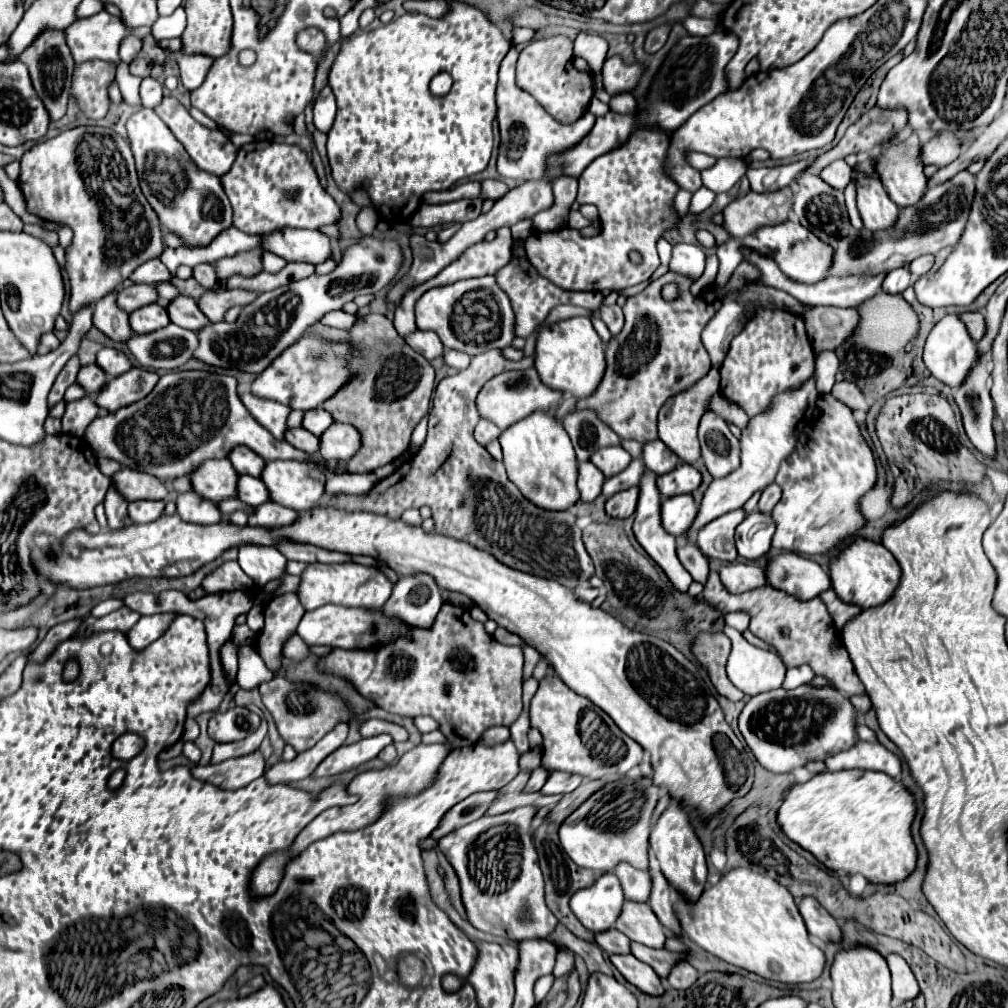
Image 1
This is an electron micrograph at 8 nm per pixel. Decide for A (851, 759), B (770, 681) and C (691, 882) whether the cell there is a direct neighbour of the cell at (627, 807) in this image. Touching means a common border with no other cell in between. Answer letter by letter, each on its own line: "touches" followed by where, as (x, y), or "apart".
A: apart
B: apart
C: touches (648, 840)

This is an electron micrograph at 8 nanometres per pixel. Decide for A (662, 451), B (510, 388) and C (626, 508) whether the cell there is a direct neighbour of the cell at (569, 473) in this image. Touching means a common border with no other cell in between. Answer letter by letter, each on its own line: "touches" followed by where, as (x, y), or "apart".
A: apart
B: touches (527, 416)
C: apart

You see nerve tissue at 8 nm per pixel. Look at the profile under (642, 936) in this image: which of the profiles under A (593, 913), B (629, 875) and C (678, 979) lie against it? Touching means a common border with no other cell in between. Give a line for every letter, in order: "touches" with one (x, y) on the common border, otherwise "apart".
A: touches (619, 913)
B: touches (636, 901)
C: apart

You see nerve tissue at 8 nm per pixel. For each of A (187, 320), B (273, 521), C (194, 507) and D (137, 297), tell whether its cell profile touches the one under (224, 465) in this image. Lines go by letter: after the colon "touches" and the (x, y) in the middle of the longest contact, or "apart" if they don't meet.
A: apart
B: apart
C: touches (204, 496)
D: apart

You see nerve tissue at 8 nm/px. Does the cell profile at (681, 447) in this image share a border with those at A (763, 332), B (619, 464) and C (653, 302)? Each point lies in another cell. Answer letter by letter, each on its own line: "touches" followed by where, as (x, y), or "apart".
A: touches (719, 379)
B: apart
C: touches (673, 396)

